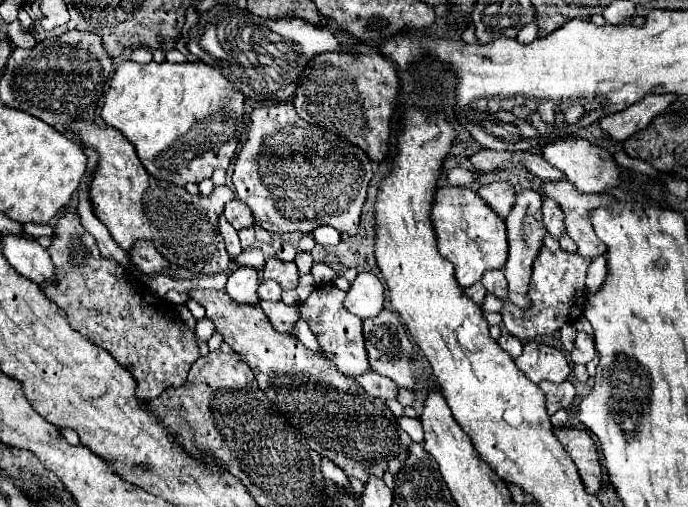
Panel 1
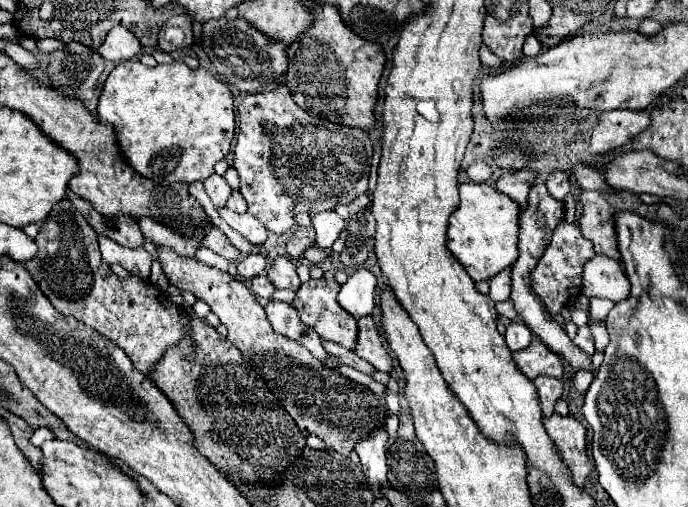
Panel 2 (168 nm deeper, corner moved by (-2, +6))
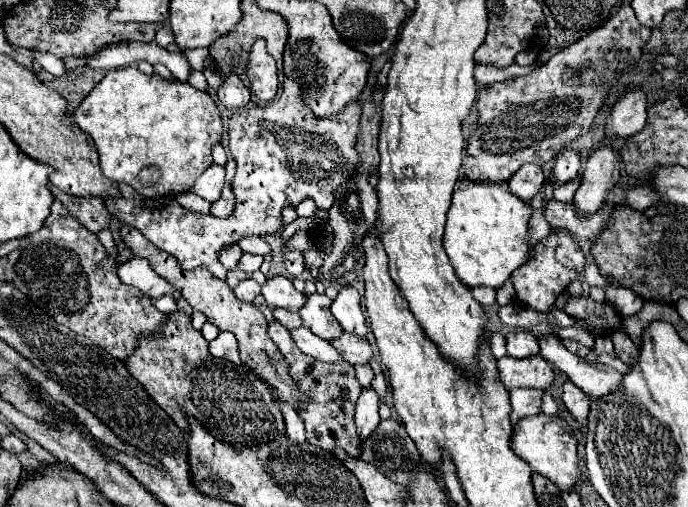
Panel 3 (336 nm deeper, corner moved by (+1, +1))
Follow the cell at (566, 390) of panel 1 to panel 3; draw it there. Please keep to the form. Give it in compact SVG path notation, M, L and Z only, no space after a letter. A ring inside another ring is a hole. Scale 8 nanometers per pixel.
M513 389L511 391L511 423L517 423L523 417L541 413L541 395L537 389Z

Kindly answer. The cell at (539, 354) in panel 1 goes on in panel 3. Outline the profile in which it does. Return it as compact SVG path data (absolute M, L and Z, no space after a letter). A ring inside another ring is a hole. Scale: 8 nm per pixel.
M503 357L497 361L499 377L503 385L511 391L515 387L531 387L531 389L547 389L553 383L553 369L541 357L527 357L527 359L513 359Z

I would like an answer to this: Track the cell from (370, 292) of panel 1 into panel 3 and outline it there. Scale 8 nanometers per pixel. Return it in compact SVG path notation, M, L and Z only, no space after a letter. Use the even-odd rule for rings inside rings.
M343 287L331 305L331 313L335 315L335 319L339 321L343 331L355 333L357 337L367 335L367 325L365 325L365 317L363 317L361 305L359 305L357 289Z

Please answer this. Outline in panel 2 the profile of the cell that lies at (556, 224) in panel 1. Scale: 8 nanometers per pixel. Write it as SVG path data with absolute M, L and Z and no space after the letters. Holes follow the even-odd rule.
M554 170L546 180L546 188L548 188L552 198L564 202L564 196L570 192L570 176L568 176L568 172L566 170Z

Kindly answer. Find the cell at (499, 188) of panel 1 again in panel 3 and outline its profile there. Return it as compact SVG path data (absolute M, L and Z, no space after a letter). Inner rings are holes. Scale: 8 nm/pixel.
M525 163L511 179L509 179L509 189L511 193L515 193L517 197L521 197L525 203L529 203L533 199L533 195L541 189L545 181L543 169L533 165L533 163Z

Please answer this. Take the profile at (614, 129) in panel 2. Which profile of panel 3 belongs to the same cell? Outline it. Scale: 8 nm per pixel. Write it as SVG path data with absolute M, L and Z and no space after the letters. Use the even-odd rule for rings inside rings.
M609 145L595 149L587 159L587 167L581 175L581 185L573 197L573 205L579 217L589 217L597 213L607 193L617 185L617 181L619 181L619 159L613 147Z

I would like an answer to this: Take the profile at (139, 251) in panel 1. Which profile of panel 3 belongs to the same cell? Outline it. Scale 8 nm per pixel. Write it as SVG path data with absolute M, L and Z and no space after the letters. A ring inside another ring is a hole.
M49 185L49 189L63 203L63 207L75 219L79 219L81 225L85 225L89 231L99 233L101 229L109 227L111 215L107 213L107 207L105 207L101 197L73 197L73 195L67 195L53 185Z

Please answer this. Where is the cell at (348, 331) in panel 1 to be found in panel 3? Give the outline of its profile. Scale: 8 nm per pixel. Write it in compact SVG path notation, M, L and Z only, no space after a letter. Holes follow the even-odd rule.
M313 293L313 295L307 295L307 301L299 311L303 325L311 329L317 337L327 339L327 341L337 339L343 331L337 319L331 315L329 307L331 307L331 299L327 295Z

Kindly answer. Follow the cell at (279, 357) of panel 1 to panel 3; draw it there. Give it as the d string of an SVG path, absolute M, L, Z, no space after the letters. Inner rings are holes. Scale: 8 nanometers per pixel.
M121 225L119 229L121 233L121 239L125 241L125 245L131 249L131 253L135 257L143 257L149 261L151 269L155 273L159 273L163 279L167 279L169 283L173 283L179 291L181 291L181 297L185 297L189 301L189 305L195 309L195 311L201 311L205 313L207 321L211 321L219 331L231 331L235 337L237 337L237 343L239 343L239 355L243 359L243 363L257 375L257 377L263 377L267 381L269 387L273 387L279 397L283 401L287 401L291 407L297 405L297 385L291 381L289 377L289 369L285 365L285 359L281 357L277 345L273 345L271 337L267 335L267 319L265 315L253 305L253 303L243 303L235 297L235 293L229 289L229 285L223 281L223 279L217 279L215 275L211 275L209 269L201 267L201 269L191 269L191 271L185 271L181 269L179 261L173 259L169 253L163 253L161 249L157 249L153 243L149 243L137 229L129 227L129 225Z

